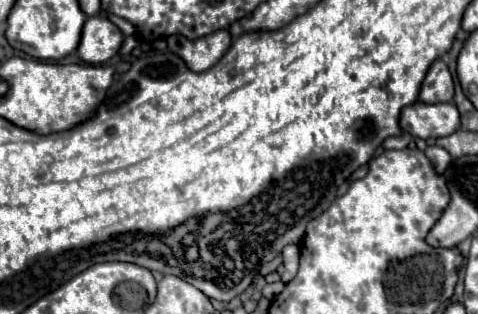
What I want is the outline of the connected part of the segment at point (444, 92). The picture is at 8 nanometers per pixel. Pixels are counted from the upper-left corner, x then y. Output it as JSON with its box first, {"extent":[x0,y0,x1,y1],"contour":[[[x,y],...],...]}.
{"extent":[418,60,454,104],"contour":[[[436,60],[422,82],[418,100],[426,104],[440,104],[450,102],[452,98],[454,98],[454,84],[448,66],[442,60]]]}

